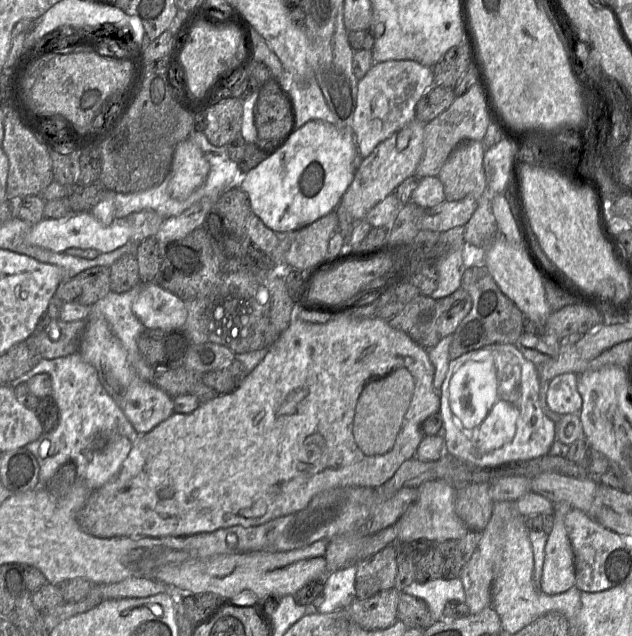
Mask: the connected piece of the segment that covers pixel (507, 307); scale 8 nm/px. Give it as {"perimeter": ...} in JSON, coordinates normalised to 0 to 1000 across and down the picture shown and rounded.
{"perimeter":[[[767,417],[736,423],[729,453],[745,467],[747,484],[714,527],[712,568],[744,553],[764,550],[778,542],[816,542],[829,525],[831,498],[791,456]]]}

